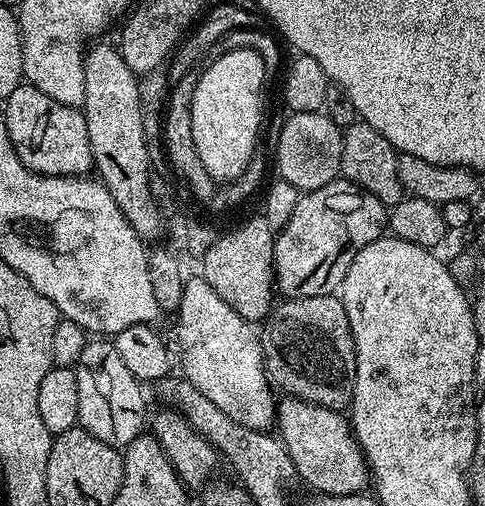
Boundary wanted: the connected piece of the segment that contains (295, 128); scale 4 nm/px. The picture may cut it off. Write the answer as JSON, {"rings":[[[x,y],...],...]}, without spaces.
{"rings":[[[325,111],[296,112],[287,117],[278,132],[278,145],[274,148],[274,164],[278,167],[280,179],[296,186],[299,193],[311,192],[339,179],[342,171],[343,129],[328,119]]]}

